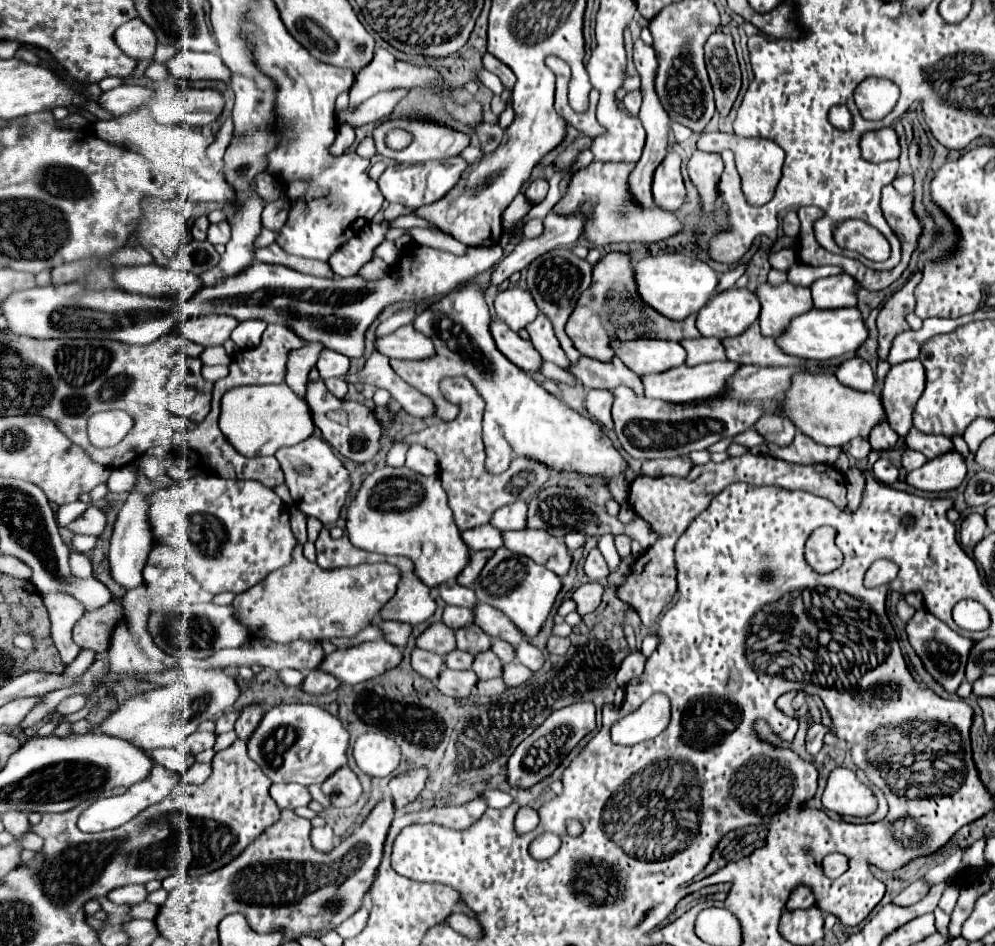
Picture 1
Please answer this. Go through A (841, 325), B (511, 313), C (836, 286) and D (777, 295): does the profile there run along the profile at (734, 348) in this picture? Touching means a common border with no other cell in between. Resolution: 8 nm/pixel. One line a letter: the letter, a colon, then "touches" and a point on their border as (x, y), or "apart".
A: touches (786, 353)
B: apart
C: apart
D: touches (761, 331)

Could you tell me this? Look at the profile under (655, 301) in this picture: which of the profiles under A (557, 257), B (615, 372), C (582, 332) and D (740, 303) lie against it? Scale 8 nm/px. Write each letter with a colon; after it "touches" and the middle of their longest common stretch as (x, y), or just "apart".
A: apart
B: apart
C: touches (653, 308)
D: touches (705, 304)

